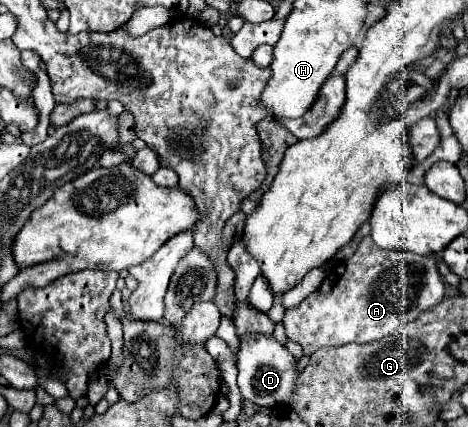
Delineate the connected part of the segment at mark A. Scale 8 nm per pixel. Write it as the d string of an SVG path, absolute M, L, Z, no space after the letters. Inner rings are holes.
M367 235L357 251L323 279L299 307L285 311L283 325L287 337L301 343L305 355L315 353L325 345L337 347L379 341L445 299L447 289L439 273L439 261L439 255L423 257L379 249L371 235Z

